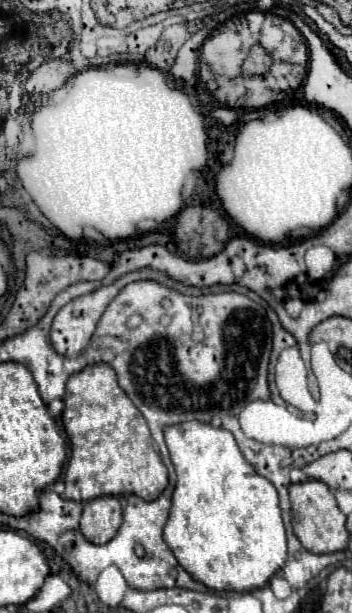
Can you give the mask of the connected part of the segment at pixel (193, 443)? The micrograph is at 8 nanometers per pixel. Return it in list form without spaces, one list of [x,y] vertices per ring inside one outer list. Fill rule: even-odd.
[[[188,421],[166,427],[164,435],[178,477],[172,493],[170,517],[164,527],[164,541],[172,549],[174,557],[192,575],[192,579],[214,591],[262,589],[286,561],[286,531],[276,489],[268,479],[256,475],[254,467],[236,447],[232,433],[226,429],[212,427],[210,423]]]

